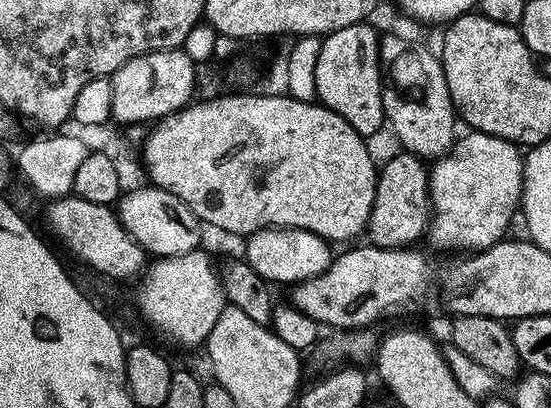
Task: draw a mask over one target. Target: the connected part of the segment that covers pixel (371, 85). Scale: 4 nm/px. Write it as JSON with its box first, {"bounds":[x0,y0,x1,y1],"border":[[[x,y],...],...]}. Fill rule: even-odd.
{"bounds":[315,21,386,136],"border":[[[368,21],[356,22],[324,35],[319,60],[315,60],[316,101],[343,116],[343,120],[347,120],[347,124],[351,124],[351,128],[363,136],[370,136],[380,126],[386,125],[381,95],[381,57],[377,51],[379,34],[369,25]]]}

